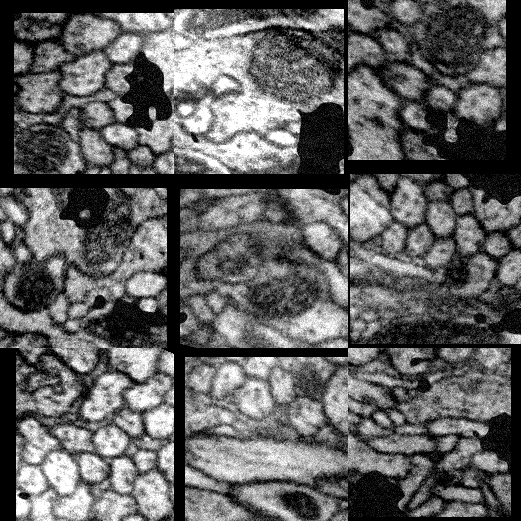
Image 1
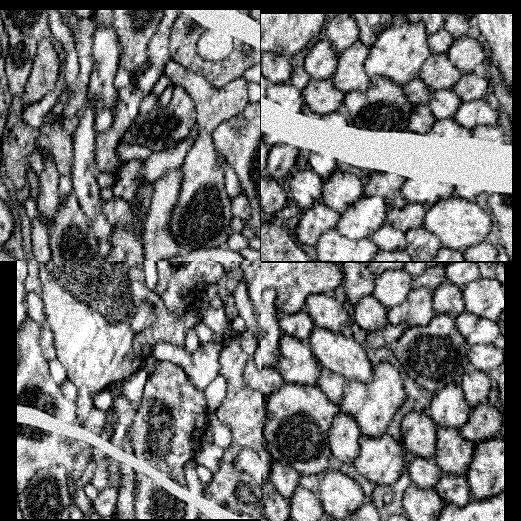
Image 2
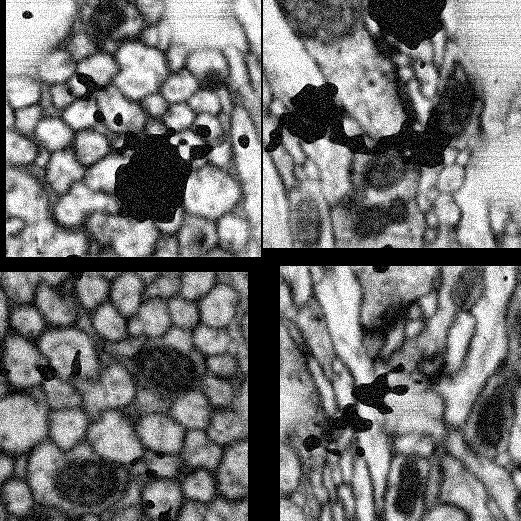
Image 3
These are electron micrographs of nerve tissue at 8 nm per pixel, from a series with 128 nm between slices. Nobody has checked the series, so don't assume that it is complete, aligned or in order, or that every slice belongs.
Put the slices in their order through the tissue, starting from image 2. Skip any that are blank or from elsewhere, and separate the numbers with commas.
2, 3, 1

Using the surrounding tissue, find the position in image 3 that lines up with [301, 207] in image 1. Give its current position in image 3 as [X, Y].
[436, 365]

